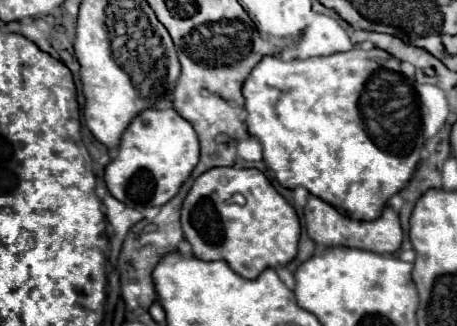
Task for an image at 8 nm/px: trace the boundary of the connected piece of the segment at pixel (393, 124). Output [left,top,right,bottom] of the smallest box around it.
[243,49,423,221]

